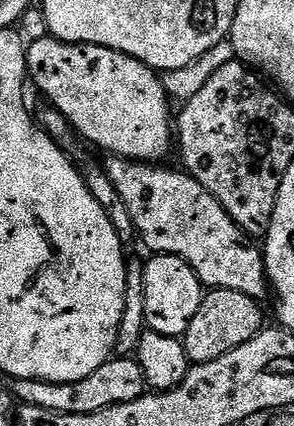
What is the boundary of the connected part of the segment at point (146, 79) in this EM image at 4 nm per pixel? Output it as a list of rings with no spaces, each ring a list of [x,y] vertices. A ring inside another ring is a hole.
[[[53,36],[45,37],[27,45],[26,70],[32,86],[47,98],[46,102],[60,111],[83,139],[86,137],[92,145],[107,150],[107,155],[131,158],[133,162],[161,163],[162,157],[172,150],[172,99],[162,87],[159,71],[112,48],[83,46],[62,42]]]

